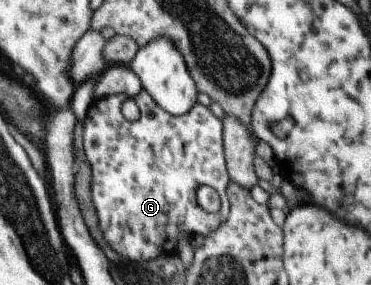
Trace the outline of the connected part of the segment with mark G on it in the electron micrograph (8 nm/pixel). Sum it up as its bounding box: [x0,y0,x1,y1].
[83,88,231,261]

